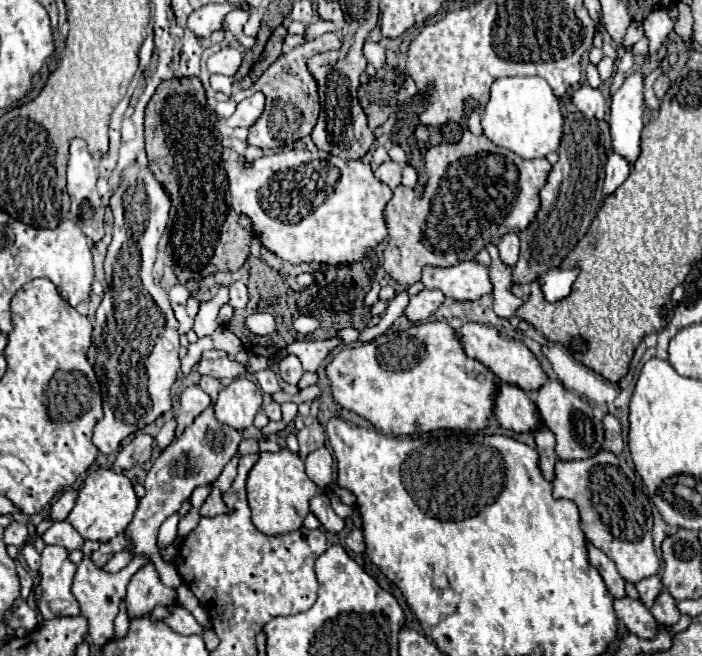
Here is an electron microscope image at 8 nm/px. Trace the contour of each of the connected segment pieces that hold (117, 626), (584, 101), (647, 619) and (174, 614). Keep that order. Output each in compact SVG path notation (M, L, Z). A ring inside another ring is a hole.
M123 602L121 610L114 620L114 638L127 636L127 632L129 632L129 618L127 618L127 612L125 612L125 602Z
M589 84L573 90L573 96L571 96L573 104L579 108L579 112L585 116L585 118L597 118L597 120L605 120L605 114L607 114L607 100L605 96L601 94L601 90L595 90L591 88Z
M633 598L615 600L615 612L617 612L617 618L621 620L621 624L631 634L645 638L645 640L653 640L657 636L657 632L659 632L657 620L645 608L645 604L641 604L641 600L633 600Z
M179 604L169 606L169 616L163 618L163 622L169 624L169 628L173 628L177 634L199 634L201 632L201 628L199 628L197 620L193 618L193 614L187 612Z

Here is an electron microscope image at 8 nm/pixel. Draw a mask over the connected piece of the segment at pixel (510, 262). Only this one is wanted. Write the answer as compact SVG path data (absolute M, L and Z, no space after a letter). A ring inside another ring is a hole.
M507 234L501 238L501 242L497 244L499 248L499 258L505 266L513 268L517 264L517 256L519 256L519 236L517 234Z

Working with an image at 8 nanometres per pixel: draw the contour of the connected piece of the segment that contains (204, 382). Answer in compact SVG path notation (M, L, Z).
M201 376L201 382L199 382L199 386L215 400L218 397L219 390L221 390L221 384L219 384L219 380L217 378L211 378L211 376Z

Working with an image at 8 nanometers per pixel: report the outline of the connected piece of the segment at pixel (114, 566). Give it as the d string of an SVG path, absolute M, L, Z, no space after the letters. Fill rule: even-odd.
M123 550L123 552L115 554L115 556L113 556L105 566L103 566L103 570L109 572L109 574L117 574L117 572L119 572L123 566L127 566L131 560L133 560L133 552Z

